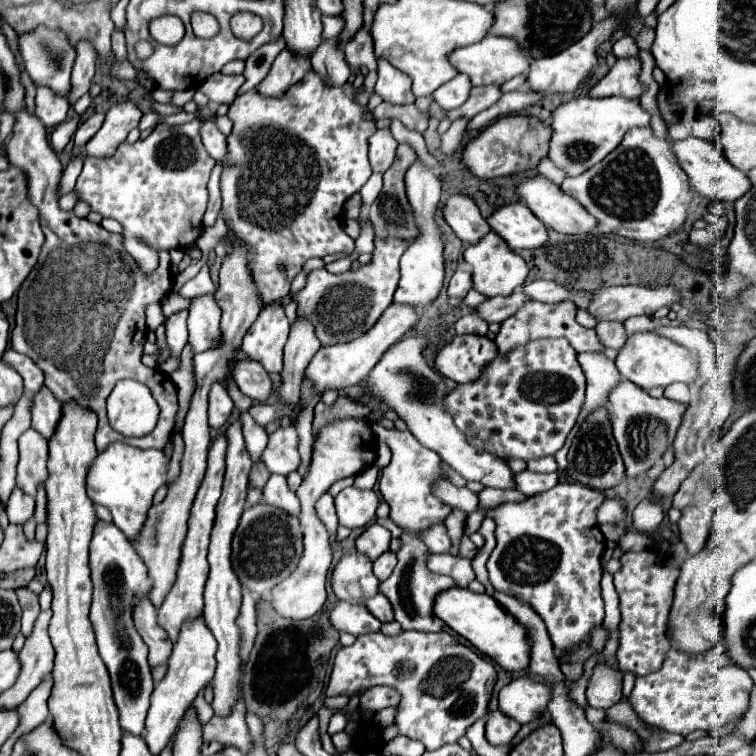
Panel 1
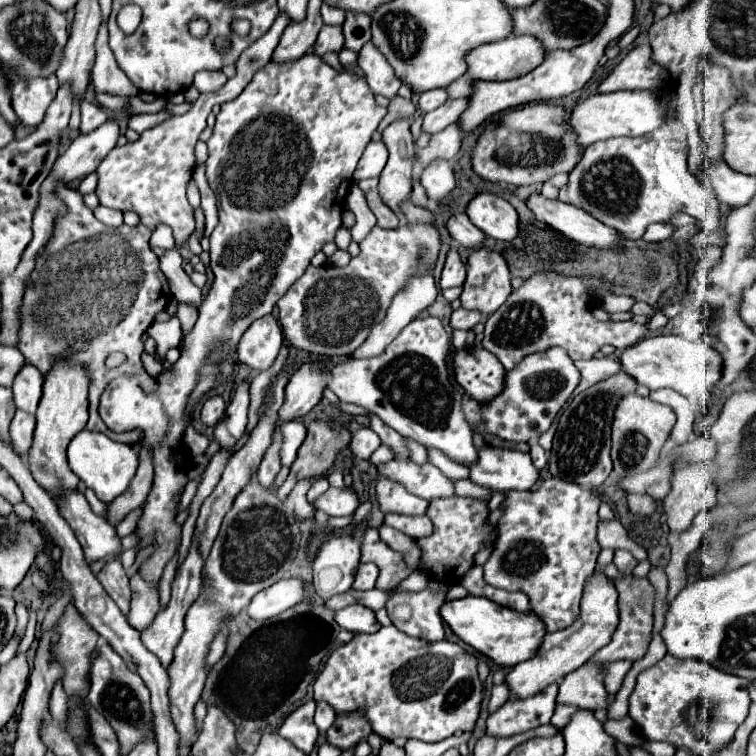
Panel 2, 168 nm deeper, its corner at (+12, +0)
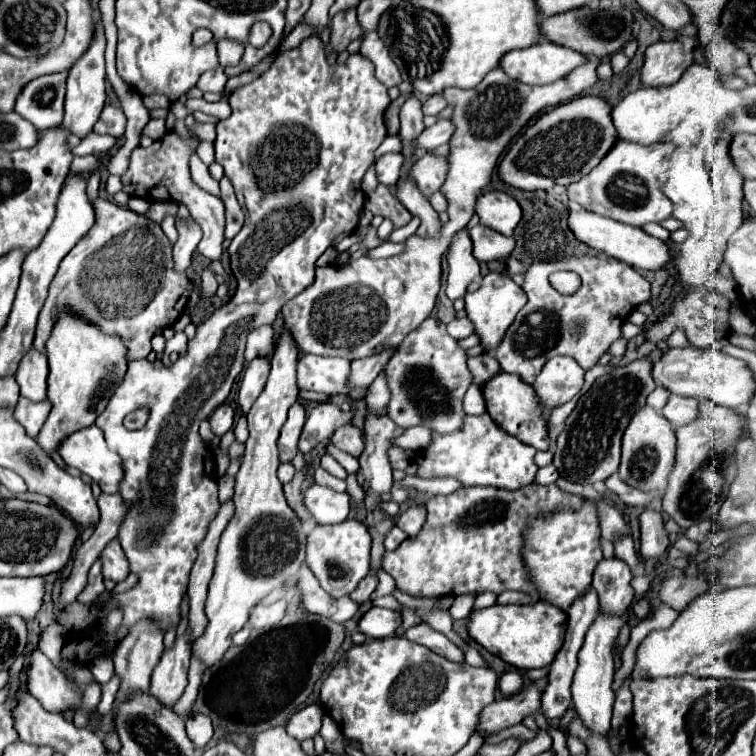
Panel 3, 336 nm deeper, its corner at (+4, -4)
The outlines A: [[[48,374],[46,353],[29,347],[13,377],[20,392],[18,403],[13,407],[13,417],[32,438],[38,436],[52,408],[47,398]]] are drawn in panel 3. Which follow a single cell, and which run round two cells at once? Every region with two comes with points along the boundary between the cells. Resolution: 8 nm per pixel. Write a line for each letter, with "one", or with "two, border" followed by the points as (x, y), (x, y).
A: two, border (20, 395), (22, 394), (32, 401), (39, 401), (46, 397)

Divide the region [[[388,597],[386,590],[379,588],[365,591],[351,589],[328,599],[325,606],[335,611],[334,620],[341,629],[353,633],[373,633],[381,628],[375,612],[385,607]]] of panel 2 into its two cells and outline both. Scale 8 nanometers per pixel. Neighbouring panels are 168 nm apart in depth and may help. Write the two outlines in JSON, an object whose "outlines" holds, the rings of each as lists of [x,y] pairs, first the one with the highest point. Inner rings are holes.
{"outlines":[[[[371,588],[370,590],[347,590],[344,594],[337,594],[335,597],[325,601],[325,606],[333,611],[338,611],[351,604],[360,604],[372,612],[378,612],[380,608],[385,607],[385,602],[388,600],[386,590],[379,588]]],[[[351,604],[335,611],[334,620],[341,629],[353,633],[373,633],[381,628],[375,612],[360,604]]]]}

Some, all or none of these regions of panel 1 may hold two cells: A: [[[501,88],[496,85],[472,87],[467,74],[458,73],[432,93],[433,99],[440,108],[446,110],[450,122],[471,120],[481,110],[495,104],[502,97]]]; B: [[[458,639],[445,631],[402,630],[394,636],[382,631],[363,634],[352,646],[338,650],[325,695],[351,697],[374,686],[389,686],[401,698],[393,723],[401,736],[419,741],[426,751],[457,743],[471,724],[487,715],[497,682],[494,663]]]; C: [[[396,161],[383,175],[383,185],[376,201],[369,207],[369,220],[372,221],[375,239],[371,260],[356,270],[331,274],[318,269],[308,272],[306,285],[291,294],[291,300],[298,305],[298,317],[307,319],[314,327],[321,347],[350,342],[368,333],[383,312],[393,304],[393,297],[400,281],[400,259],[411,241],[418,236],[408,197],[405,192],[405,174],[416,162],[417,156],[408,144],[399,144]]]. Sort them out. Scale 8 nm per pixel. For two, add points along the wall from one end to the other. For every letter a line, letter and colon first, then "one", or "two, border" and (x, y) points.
A: two, border (473, 87), (467, 98), (460, 105), (446, 111)
B: one
C: two, border (376, 237), (391, 235), (410, 241)

